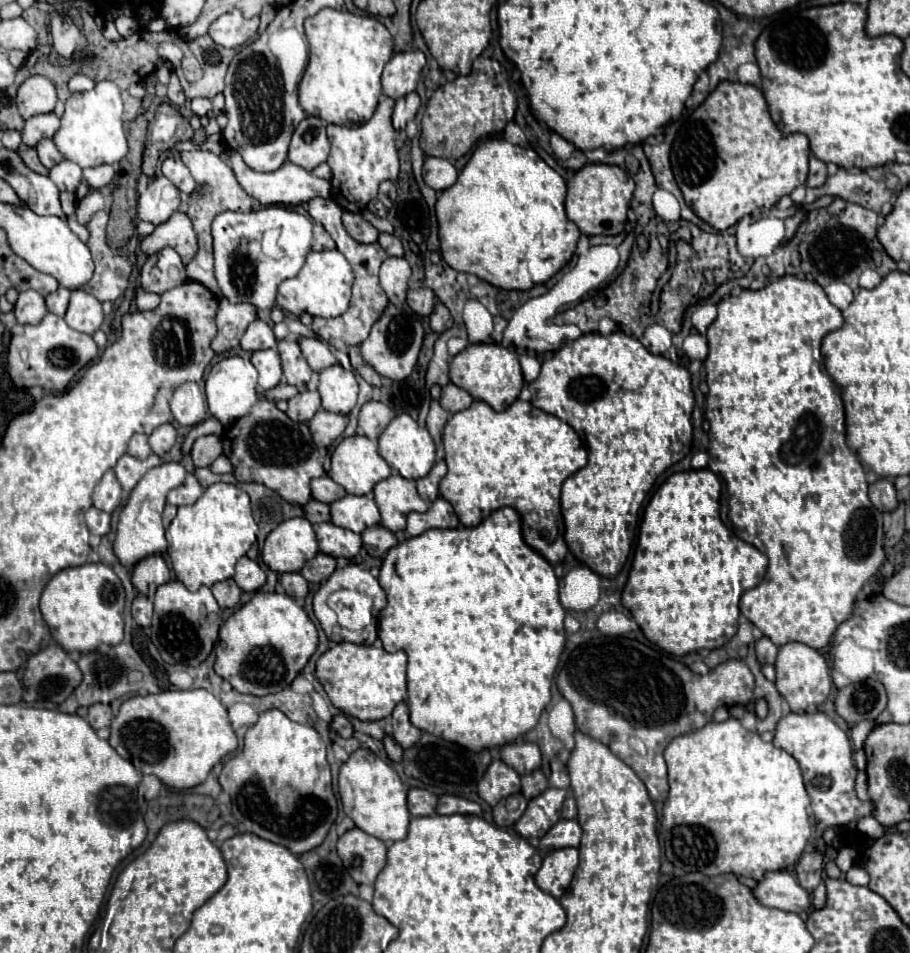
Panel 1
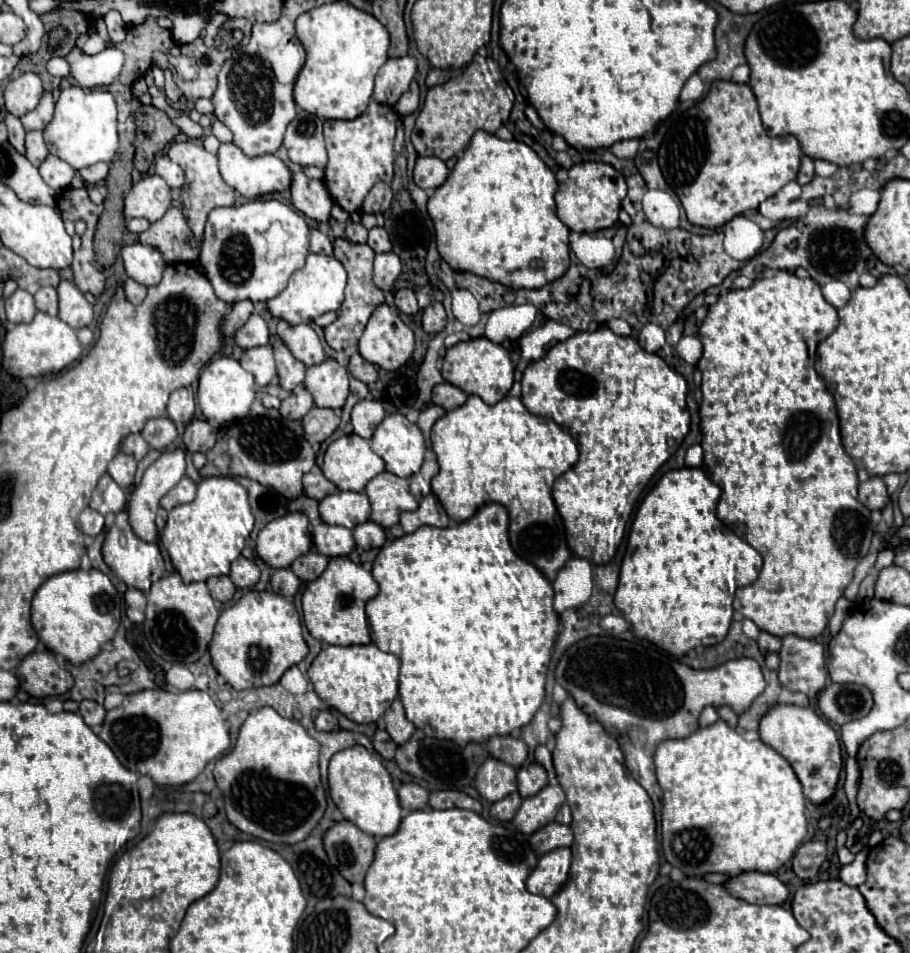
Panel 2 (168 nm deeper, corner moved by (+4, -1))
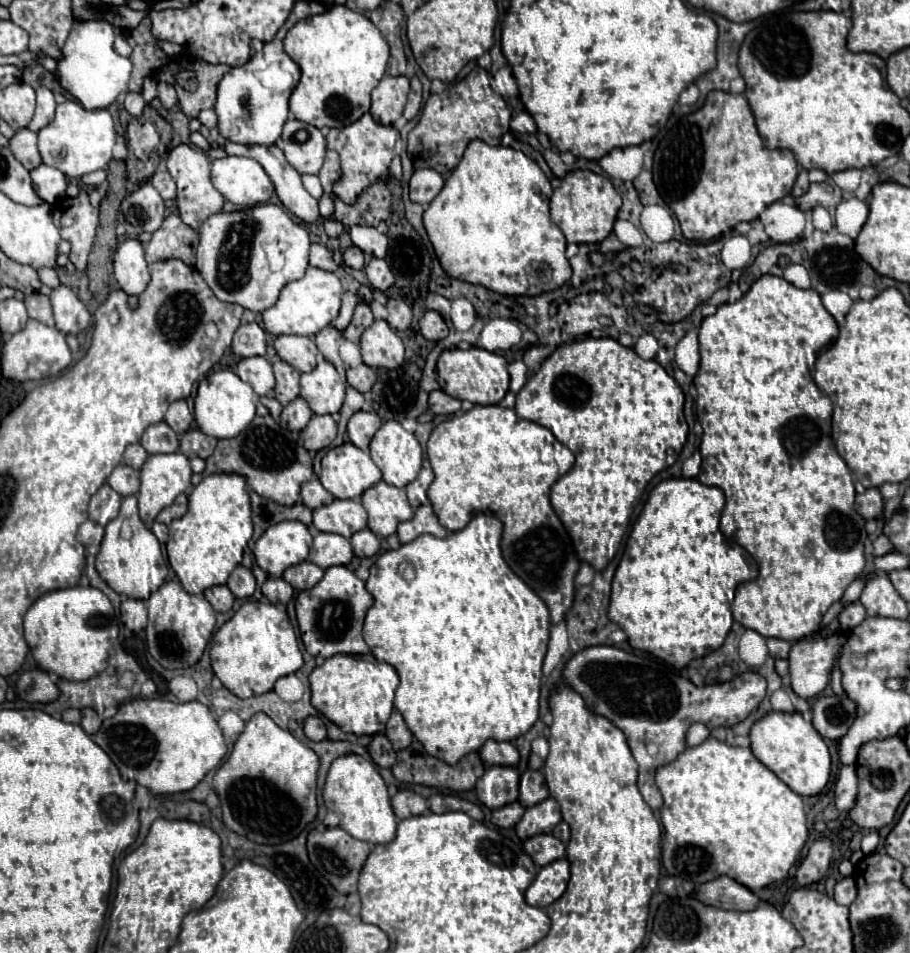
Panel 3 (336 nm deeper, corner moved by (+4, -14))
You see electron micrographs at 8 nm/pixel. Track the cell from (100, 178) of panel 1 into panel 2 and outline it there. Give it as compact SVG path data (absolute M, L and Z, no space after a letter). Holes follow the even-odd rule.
M97 162L97 164L89 166L89 168L79 170L79 174L83 176L83 180L85 180L87 184L91 184L91 186L103 182L103 180L107 178L107 172L109 172L109 164L105 164L105 162Z

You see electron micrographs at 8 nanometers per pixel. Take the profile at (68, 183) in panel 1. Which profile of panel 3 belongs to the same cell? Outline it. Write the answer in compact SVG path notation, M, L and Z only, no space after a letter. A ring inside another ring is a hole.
M39 165L31 171L31 181L35 187L35 193L47 201L47 203L55 203L59 199L65 197L65 189L67 189L67 179L65 175L49 165Z

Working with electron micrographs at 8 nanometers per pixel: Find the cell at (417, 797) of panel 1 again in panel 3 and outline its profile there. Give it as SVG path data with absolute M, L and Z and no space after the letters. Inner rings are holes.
M409 789L397 791L395 797L391 797L391 805L393 805L393 813L397 815L397 819L407 819L407 817L421 815L427 811L427 801Z

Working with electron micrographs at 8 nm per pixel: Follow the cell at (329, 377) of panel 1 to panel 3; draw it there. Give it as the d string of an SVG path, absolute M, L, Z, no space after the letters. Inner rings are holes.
M319 359L313 371L301 373L301 397L307 399L313 413L333 415L343 405L345 383L329 361Z

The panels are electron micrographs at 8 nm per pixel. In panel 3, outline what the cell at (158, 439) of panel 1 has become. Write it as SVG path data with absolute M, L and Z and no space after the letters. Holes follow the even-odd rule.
M155 423L149 425L141 437L141 445L145 447L147 453L175 453L179 449L179 439L175 431L165 423Z

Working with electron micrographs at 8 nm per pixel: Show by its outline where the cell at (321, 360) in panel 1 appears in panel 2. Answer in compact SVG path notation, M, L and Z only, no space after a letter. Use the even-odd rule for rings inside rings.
M279 320L277 334L285 342L285 346L291 350L291 354L301 360L305 366L315 366L325 362L323 346L315 334L315 330L307 324L289 324L285 320Z

